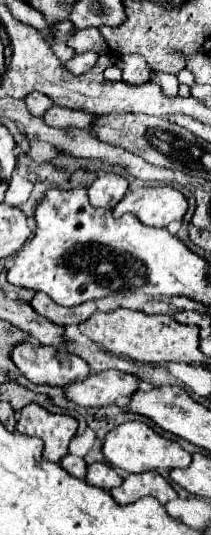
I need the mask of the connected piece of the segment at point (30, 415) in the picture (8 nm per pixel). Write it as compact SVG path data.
M32 402L20 410L16 430L28 436L42 438L42 458L58 462L68 454L68 442L76 434L78 422L66 414L52 414L44 406Z

